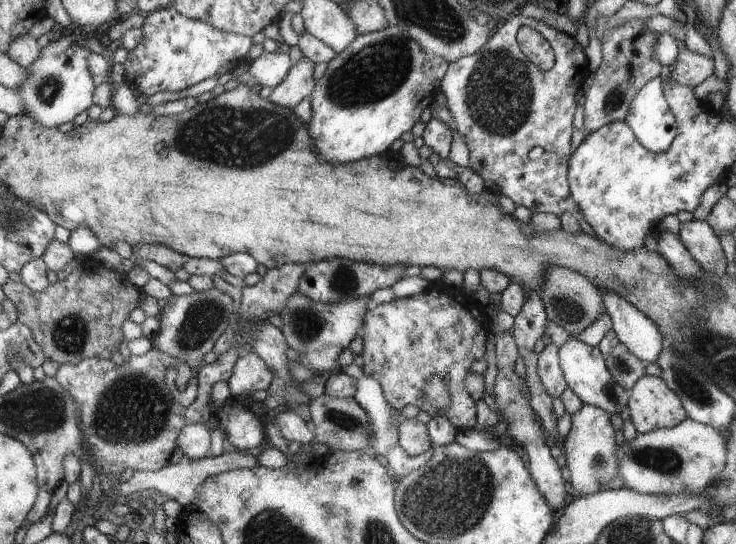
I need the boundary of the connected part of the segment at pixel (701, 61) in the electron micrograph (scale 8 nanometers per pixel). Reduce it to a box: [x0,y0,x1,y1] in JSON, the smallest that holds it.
[670,50,714,87]

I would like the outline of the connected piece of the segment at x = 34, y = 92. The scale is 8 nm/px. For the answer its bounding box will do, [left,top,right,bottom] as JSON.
[16,35,94,129]

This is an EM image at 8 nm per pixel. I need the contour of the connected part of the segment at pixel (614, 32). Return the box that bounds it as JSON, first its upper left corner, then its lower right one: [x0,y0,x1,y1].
[583,18,662,133]

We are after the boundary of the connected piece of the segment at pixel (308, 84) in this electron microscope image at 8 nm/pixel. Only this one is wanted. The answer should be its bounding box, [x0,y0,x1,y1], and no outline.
[268,57,317,109]

